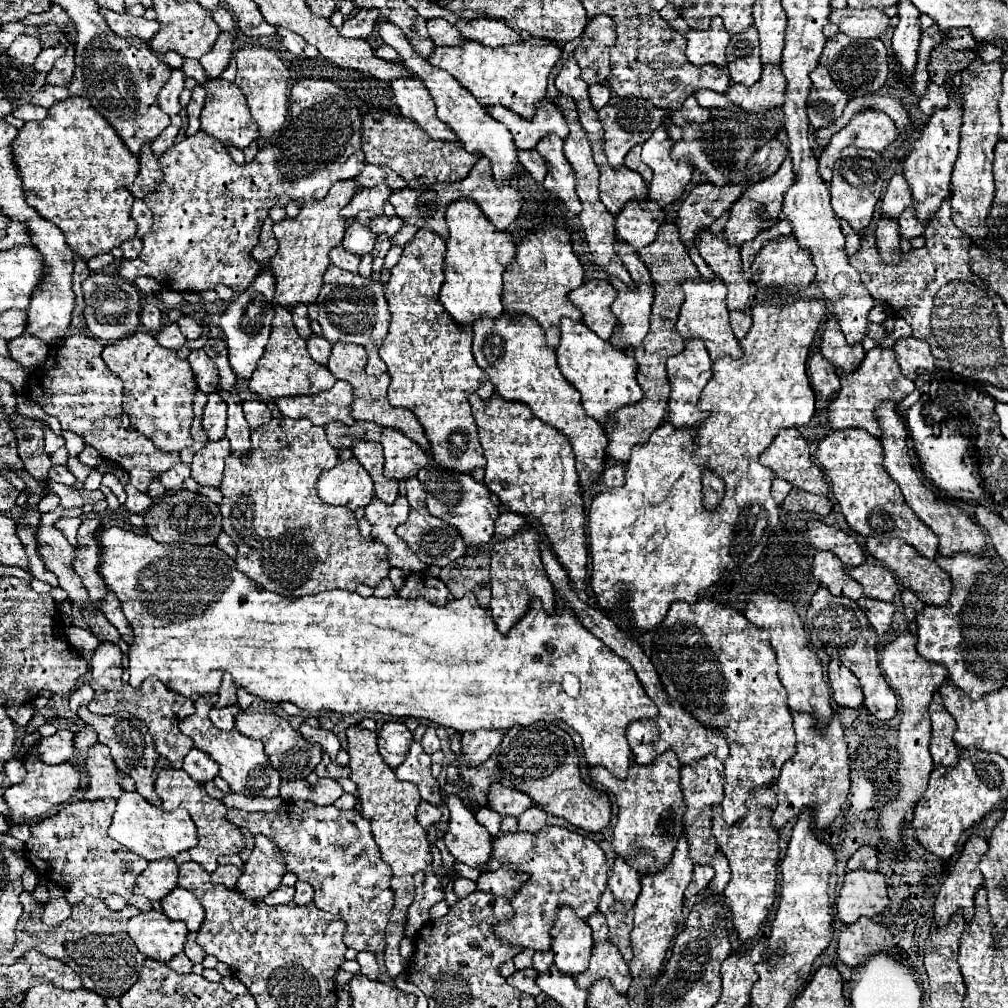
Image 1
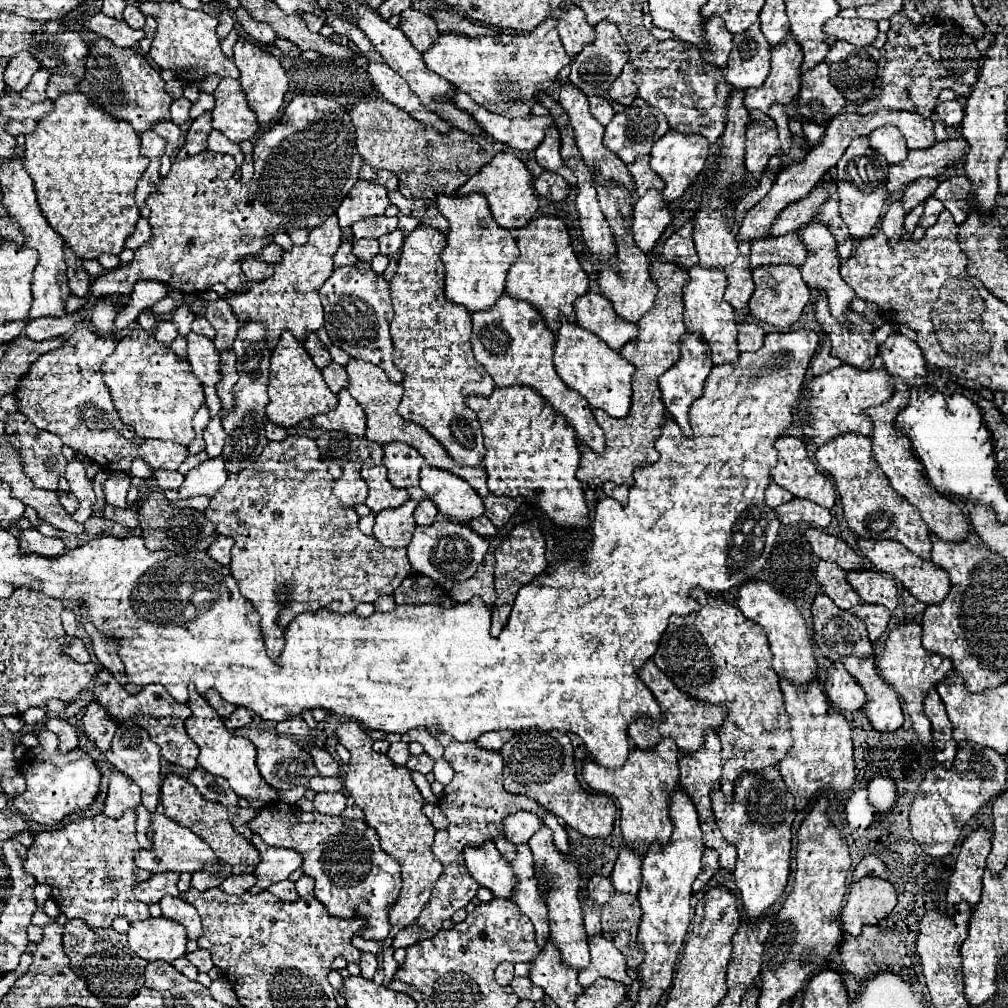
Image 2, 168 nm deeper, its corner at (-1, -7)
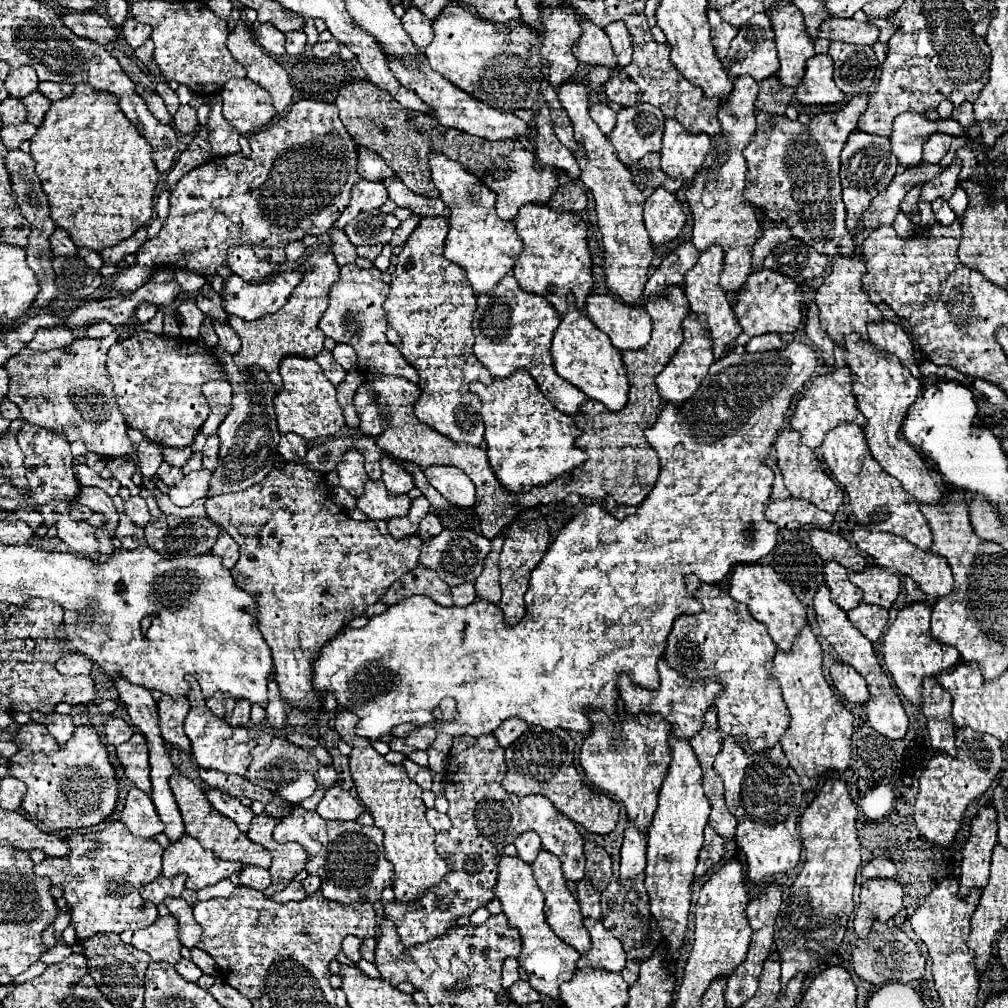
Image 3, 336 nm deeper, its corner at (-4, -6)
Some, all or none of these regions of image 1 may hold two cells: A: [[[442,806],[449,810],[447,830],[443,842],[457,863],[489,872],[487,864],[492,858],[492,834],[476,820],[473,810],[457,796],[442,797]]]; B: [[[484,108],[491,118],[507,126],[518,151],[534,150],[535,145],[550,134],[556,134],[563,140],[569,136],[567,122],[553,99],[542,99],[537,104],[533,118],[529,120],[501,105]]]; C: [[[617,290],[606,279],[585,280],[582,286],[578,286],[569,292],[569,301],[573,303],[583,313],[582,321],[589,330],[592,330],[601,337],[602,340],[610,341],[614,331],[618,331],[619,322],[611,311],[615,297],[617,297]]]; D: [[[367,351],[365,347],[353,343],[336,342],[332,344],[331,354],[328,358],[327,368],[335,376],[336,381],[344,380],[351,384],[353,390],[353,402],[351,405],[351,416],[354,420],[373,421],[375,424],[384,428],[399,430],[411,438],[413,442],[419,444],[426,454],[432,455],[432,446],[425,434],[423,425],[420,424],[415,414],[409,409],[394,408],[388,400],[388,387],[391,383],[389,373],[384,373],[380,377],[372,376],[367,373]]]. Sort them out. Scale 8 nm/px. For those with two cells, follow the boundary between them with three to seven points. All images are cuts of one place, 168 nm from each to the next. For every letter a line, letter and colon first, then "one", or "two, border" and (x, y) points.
A: one
B: one
C: one
D: one

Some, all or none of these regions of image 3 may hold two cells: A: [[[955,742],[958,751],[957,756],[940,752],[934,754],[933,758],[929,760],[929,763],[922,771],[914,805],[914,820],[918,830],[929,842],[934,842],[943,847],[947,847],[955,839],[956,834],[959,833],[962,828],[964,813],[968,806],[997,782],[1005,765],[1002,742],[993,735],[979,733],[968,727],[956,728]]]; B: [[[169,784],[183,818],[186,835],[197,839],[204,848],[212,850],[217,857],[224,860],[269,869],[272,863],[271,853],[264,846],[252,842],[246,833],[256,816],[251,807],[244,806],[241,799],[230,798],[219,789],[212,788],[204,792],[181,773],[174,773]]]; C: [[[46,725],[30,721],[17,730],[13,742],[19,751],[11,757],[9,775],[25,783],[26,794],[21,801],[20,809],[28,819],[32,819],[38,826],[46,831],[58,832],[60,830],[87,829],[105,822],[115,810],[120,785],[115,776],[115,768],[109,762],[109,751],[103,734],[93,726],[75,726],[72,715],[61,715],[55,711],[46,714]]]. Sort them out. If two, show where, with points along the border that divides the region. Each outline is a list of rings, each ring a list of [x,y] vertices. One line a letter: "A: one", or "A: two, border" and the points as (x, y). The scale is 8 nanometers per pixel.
A: one
B: two, border (206, 792), (206, 799), (245, 833)
C: two, border (46, 725), (48, 731), (60, 742), (64, 742), (68, 738), (75, 726)

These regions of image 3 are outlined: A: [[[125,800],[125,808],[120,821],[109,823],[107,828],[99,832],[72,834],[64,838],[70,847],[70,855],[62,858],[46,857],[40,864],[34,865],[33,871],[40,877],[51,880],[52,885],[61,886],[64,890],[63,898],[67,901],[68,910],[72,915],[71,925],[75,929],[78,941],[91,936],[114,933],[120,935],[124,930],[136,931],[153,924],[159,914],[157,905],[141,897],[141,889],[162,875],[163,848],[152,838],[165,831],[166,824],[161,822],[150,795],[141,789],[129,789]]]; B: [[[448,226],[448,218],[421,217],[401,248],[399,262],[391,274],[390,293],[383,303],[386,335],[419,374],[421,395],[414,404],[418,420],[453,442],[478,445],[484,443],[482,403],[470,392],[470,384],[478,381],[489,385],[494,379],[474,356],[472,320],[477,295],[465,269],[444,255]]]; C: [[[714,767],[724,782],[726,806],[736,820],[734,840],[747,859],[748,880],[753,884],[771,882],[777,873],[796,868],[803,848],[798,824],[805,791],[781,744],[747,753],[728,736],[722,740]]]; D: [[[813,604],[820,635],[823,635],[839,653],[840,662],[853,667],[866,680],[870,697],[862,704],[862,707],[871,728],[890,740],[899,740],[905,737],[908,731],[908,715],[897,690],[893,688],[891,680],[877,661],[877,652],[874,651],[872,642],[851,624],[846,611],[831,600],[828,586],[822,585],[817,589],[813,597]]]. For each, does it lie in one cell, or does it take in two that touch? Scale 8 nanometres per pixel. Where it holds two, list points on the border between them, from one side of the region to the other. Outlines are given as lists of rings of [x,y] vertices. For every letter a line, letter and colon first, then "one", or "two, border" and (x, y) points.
A: two, border (119, 821), (133, 834), (151, 839)
B: one
C: one
D: one

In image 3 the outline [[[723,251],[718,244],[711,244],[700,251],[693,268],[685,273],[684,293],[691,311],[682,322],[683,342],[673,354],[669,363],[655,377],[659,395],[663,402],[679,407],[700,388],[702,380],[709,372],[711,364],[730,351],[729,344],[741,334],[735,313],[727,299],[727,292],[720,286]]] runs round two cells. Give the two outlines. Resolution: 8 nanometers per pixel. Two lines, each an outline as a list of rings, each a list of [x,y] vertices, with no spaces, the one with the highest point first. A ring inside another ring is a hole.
[[[718,244],[709,245],[708,248],[700,251],[697,262],[693,268],[685,273],[684,277],[684,293],[689,301],[691,311],[697,314],[707,315],[707,323],[712,338],[713,355],[715,359],[722,358],[729,353],[729,344],[733,343],[733,340],[735,340],[742,331],[727,299],[727,292],[720,286],[723,255],[721,246],[718,246]]]
[[[689,311],[682,322],[683,342],[677,352],[673,354],[669,363],[655,377],[659,395],[663,402],[672,403],[679,407],[686,400],[692,399],[693,394],[700,388],[702,380],[709,372],[711,364],[715,362],[712,338],[707,323],[707,315]]]

